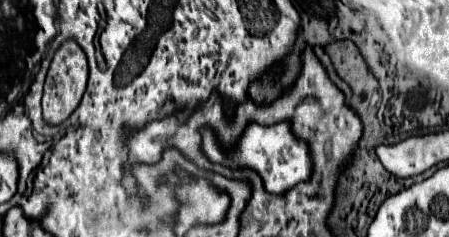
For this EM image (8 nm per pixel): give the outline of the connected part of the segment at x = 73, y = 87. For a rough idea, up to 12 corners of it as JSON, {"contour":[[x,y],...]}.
{"contour":[[75,41],[55,53],[43,117],[63,123],[87,85],[87,57]]}

